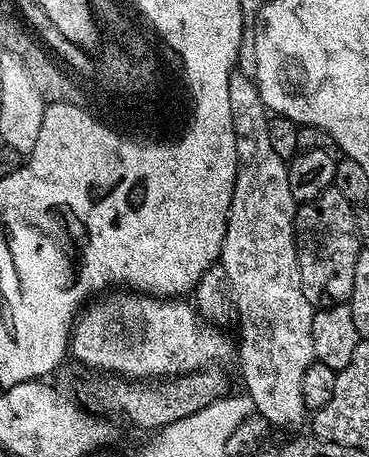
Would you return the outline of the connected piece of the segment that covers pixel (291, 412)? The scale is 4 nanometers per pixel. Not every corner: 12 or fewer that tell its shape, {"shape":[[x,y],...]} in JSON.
{"shape":[[250,75],[229,77],[237,175],[219,264],[241,378],[270,427],[307,411],[315,307],[299,203]]}

